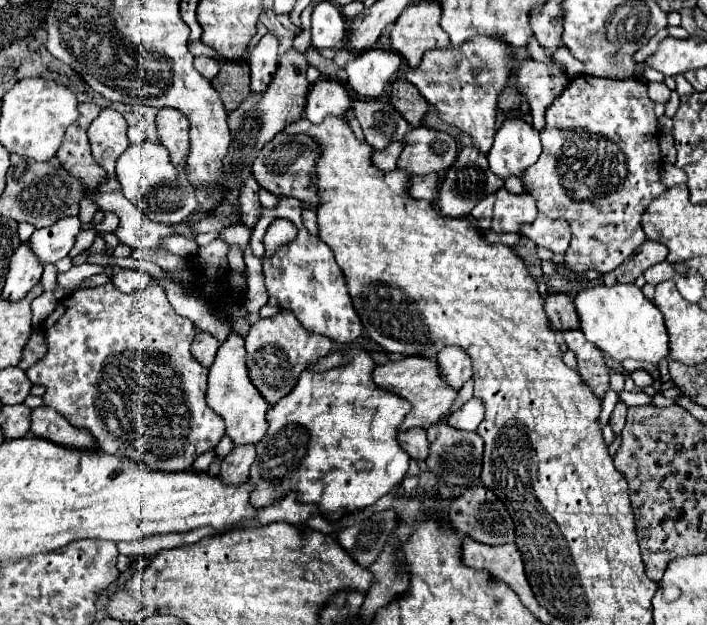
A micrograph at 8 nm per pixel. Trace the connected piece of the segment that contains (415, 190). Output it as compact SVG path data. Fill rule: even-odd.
M429 173L429 175L421 175L421 177L413 177L411 181L411 197L415 199L427 199L433 201L437 197L437 189L441 185L441 177L439 173Z

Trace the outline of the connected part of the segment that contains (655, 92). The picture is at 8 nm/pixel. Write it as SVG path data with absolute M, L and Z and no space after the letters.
M649 81L647 83L647 87L649 87L649 97L653 99L653 101L659 101L659 103L665 103L667 99L669 99L669 87L665 85L665 83L653 83L653 81Z

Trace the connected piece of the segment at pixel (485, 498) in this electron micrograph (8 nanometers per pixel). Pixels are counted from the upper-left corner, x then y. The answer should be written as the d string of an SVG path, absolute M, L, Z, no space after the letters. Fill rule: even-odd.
M483 485L467 489L461 497L451 501L449 507L449 519L453 521L455 529L461 535L469 535L479 543L485 545L503 545L503 543L515 543L515 529L513 519L509 517L509 511L505 509L505 503L495 497L491 489L485 489Z

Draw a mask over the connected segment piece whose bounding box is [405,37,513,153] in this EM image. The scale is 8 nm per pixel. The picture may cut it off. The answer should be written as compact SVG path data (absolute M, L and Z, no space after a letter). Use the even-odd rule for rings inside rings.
M473 37L473 41L465 41L465 45L459 47L449 45L445 49L431 49L421 59L421 65L409 69L405 77L437 107L443 121L469 133L473 145L479 147L481 153L487 153L497 129L497 99L507 85L511 61L513 57L509 57L505 41L497 41L497 37Z

